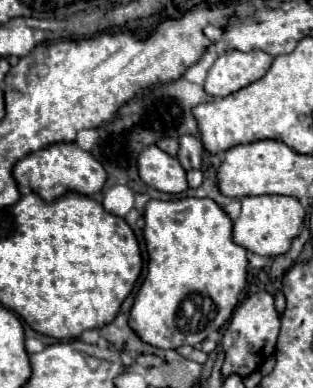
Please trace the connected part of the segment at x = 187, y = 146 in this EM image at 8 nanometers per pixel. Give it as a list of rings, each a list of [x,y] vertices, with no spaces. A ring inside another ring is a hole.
[[[181,136],[179,138],[179,152],[177,152],[177,160],[185,170],[193,170],[193,168],[201,168],[201,152],[203,152],[203,144],[199,138],[195,136]]]

